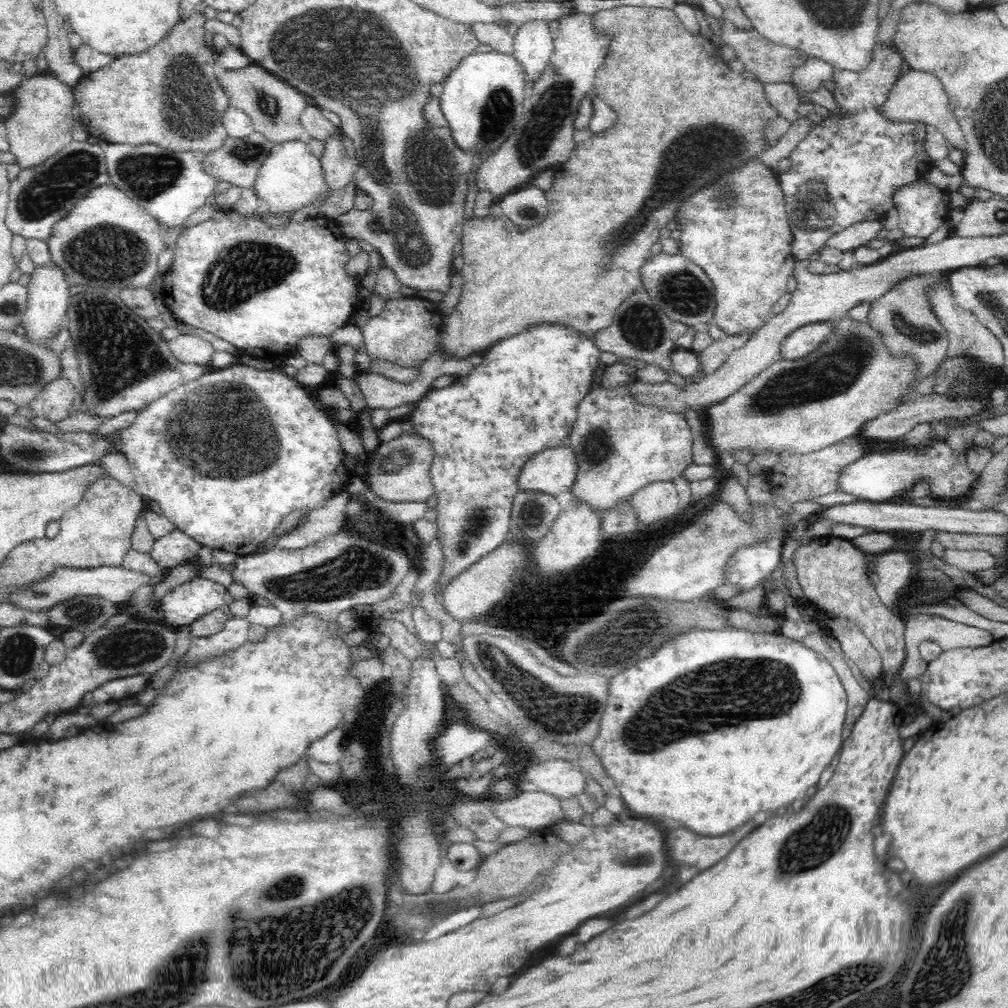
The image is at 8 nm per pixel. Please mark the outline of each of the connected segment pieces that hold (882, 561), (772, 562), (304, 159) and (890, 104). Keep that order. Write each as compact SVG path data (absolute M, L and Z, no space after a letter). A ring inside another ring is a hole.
M903 548L882 554L875 560L875 581L878 595L884 605L892 605L898 594L906 590L908 578L912 576L912 563Z
M775 541L768 546L766 543L756 546L746 546L734 554L734 558L728 562L728 580L724 584L740 586L742 593L747 592L760 584L764 576L770 575L782 564L782 542Z
M301 140L273 143L253 183L256 196L268 204L268 210L280 216L286 216L292 210L316 203L325 186L321 160L312 152L308 142Z
M910 68L908 74L904 74L902 78L896 81L890 94L888 94L888 100L884 104L883 114L887 118L894 119L894 121L924 121L924 123L936 128L954 148L965 152L967 148L965 134L962 132L955 114L949 108L948 93L946 93L942 80L936 73Z

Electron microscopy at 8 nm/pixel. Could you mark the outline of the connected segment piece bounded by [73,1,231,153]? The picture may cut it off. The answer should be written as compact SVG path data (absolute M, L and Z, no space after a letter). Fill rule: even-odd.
M201 1L190 16L176 23L160 42L149 49L139 53L122 53L112 62L82 76L74 86L73 93L75 104L82 112L81 122L92 137L103 138L114 144L153 144L173 151L194 153L212 151L222 146L228 136L222 116L231 103L216 75L219 69L216 63L218 52L206 39L206 7Z

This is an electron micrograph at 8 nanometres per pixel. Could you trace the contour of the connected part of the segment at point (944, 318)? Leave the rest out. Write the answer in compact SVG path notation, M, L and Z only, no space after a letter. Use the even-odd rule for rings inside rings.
M938 286L934 288L934 292L928 294L932 305L935 306L933 310L937 312L943 326L951 334L951 352L949 356L968 355L974 357L978 361L991 366L992 368L1003 366L1004 350L1000 340L990 331L986 326L983 326L968 310L960 308L953 297L953 292L950 288L943 288Z

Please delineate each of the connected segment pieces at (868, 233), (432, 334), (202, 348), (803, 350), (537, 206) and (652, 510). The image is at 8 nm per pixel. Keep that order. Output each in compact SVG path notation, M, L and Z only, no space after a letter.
M882 218L852 223L848 228L833 234L826 245L834 245L842 251L850 251L860 245L867 245L882 230Z
M416 296L403 297L386 300L386 308L376 316L376 318L370 318L363 327L363 334L365 337L365 348L356 353L354 361L358 372L364 374L364 372L370 372L369 362L372 358L383 358L391 363L400 365L402 367L414 368L414 366L420 366L422 362L430 359L430 354L436 350L436 344L438 344L438 332L442 328L443 314L439 309L438 304L430 301L430 299L424 299Z
M180 334L178 338L170 340L169 348L173 356L181 362L194 362L199 365L207 365L211 362L213 346L200 336Z
M830 322L812 323L800 326L790 332L780 342L780 355L787 360L798 360L802 356L808 356L832 334Z
M528 182L514 191L508 191L497 199L510 221L522 228L538 224L548 212L548 199L544 192Z
M672 480L650 481L641 486L630 501L638 511L636 515L643 529L659 520L671 519L680 506L680 496Z

